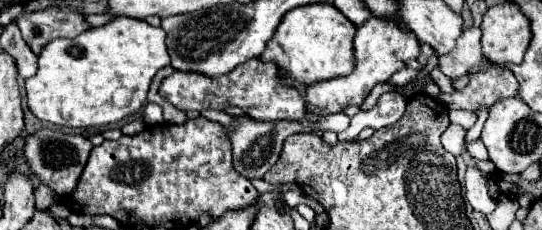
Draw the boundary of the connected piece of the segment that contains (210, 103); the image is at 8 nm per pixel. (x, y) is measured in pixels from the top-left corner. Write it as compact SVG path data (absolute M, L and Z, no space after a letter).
M260 56L248 60L228 72L226 76L198 76L192 72L174 72L162 80L160 94L182 112L190 110L226 110L230 106L242 108L254 120L298 120L304 114L304 100L280 78L278 66L274 62L264 62Z

